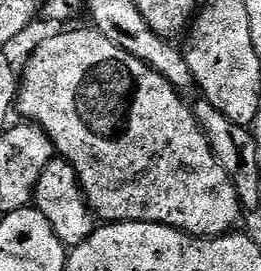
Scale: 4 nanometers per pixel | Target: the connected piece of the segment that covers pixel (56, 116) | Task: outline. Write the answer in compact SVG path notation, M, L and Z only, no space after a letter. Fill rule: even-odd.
M88 28L88 30L67 30L64 34L55 34L52 38L47 38L43 43L40 44L39 47L36 48L35 51L31 54L31 59L27 62L27 67L22 67L21 77L19 80L19 93L17 95L17 110L18 113L23 113L22 117L26 119L26 121L36 125L40 130L46 134L47 138L50 142L55 145L55 152L58 157L64 158L66 162L69 164L73 164L73 168L77 172L77 176L79 177L79 183L81 184L81 188L83 189L83 194L87 197L87 203L89 204L89 208L91 209L92 214L95 215L96 219L100 223L106 224L109 222L156 222L157 224L161 224L162 226L171 226L175 230L181 230L184 234L193 234L197 238L217 238L220 234L230 234L232 231L236 229L235 226L239 222L239 217L245 214L243 205L239 202L239 197L237 196L237 188L233 188L233 184L229 180L229 176L225 172L225 168L221 168L221 164L217 160L217 156L214 152L211 151L211 145L209 144L209 140L203 134L203 128L200 126L199 121L195 118L194 109L189 105L187 106L187 102L182 93L175 89L175 86L169 82L165 78L165 76L161 76L156 72L149 64L145 64L141 60L137 58L137 56L133 56L129 52L125 52L121 48L117 48L117 44L113 44L113 40L109 40L106 38L100 30L96 30L94 28Z

